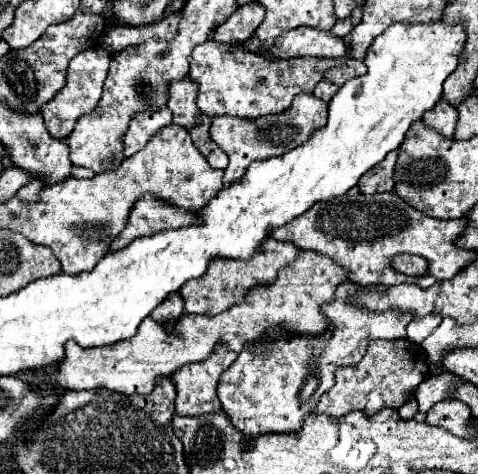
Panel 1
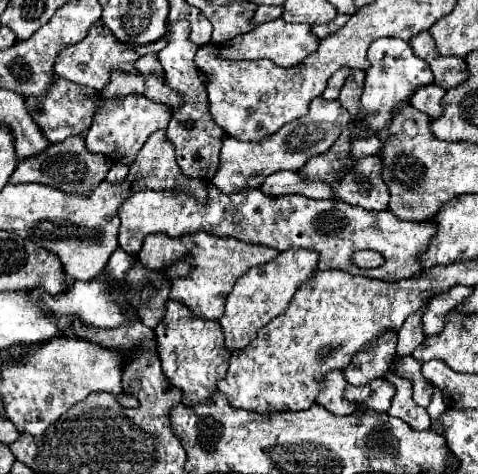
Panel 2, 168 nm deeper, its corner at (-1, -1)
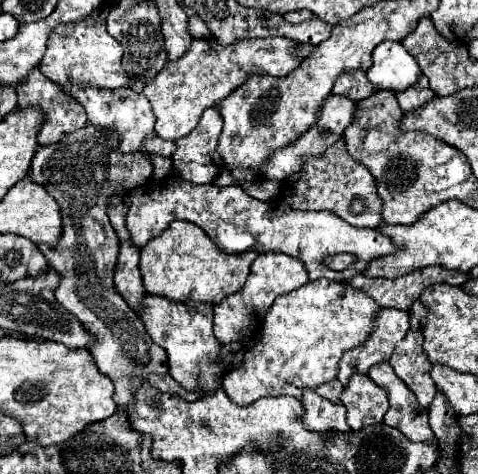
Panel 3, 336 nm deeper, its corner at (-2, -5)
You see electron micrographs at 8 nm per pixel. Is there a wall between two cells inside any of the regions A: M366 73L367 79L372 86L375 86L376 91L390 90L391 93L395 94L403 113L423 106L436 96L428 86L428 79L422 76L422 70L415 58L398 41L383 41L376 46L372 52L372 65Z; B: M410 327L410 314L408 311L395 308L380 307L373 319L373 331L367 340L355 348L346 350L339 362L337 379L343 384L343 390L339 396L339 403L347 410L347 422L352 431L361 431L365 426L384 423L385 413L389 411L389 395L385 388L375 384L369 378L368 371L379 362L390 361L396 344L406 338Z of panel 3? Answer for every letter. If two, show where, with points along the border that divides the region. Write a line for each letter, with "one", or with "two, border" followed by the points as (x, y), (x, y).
A: two, border (421, 75), (412, 85), (393, 92)
B: two, border (367, 375), (356, 372), (348, 380), (346, 387)

